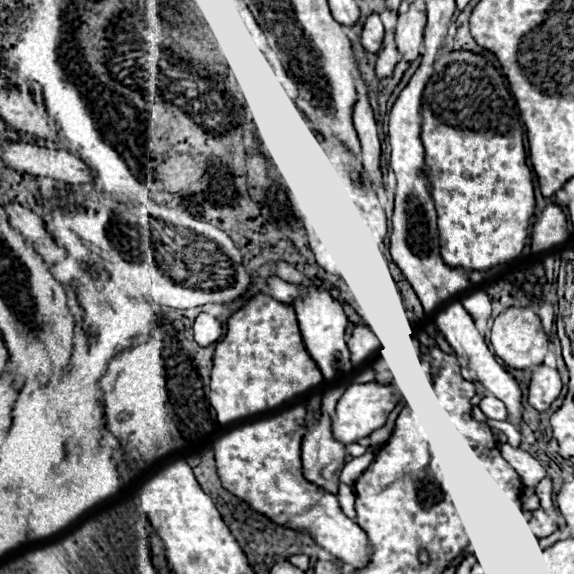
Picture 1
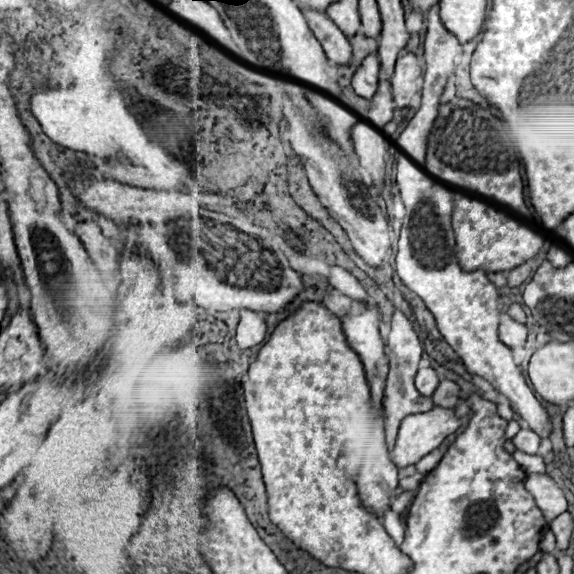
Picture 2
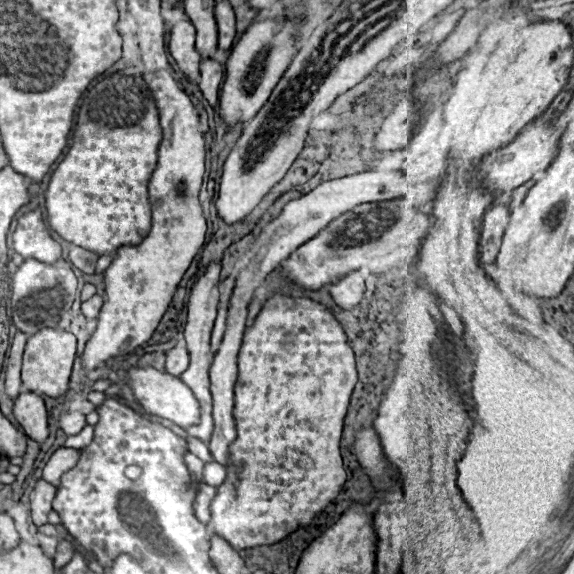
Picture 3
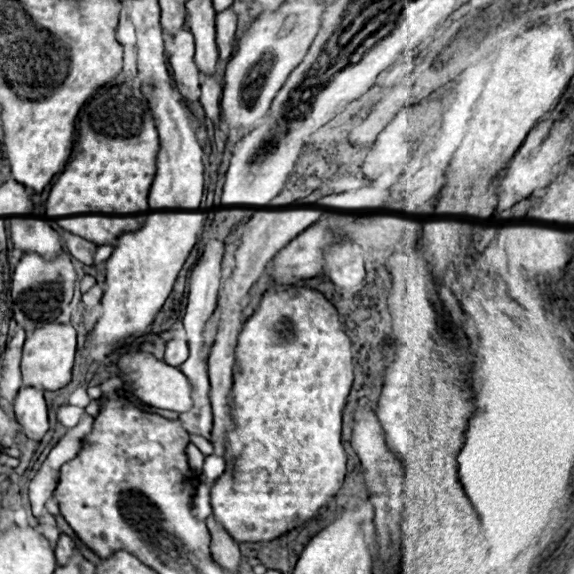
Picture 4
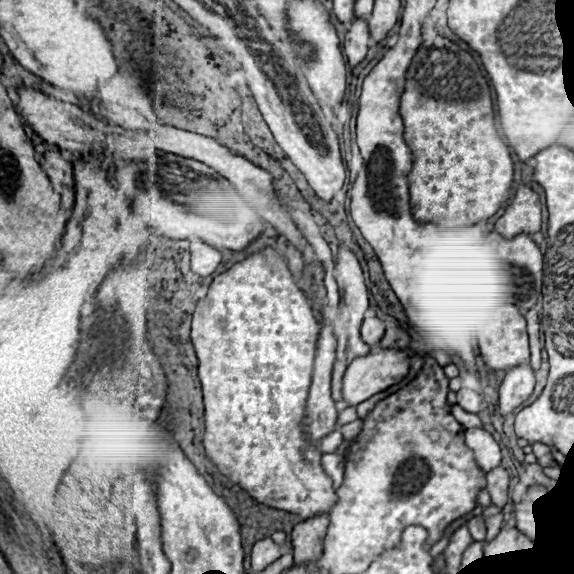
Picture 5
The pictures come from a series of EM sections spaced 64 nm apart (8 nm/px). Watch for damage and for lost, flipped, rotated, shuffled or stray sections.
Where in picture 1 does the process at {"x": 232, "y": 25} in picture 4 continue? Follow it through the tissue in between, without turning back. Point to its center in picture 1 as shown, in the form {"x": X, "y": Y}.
{"x": 373, "y": 34}

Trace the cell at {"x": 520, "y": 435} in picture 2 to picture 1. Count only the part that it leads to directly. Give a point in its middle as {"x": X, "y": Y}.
{"x": 493, "y": 409}

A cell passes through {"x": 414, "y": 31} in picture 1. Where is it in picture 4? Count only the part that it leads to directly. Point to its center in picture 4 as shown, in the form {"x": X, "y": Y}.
{"x": 188, "y": 81}

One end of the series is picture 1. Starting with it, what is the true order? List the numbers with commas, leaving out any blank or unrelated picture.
1, 2, 5, 3, 4

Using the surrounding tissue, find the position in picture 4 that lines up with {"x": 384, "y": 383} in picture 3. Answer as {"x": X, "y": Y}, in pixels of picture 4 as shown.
{"x": 384, "y": 374}

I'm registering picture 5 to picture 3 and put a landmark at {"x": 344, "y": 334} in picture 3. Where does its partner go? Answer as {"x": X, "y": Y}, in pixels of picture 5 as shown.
{"x": 207, "y": 295}

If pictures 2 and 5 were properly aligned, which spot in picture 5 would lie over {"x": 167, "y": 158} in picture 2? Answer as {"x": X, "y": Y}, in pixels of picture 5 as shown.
{"x": 127, "y": 93}

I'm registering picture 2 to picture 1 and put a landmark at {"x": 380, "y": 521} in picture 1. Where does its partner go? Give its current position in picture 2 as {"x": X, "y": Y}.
{"x": 432, "y": 547}

